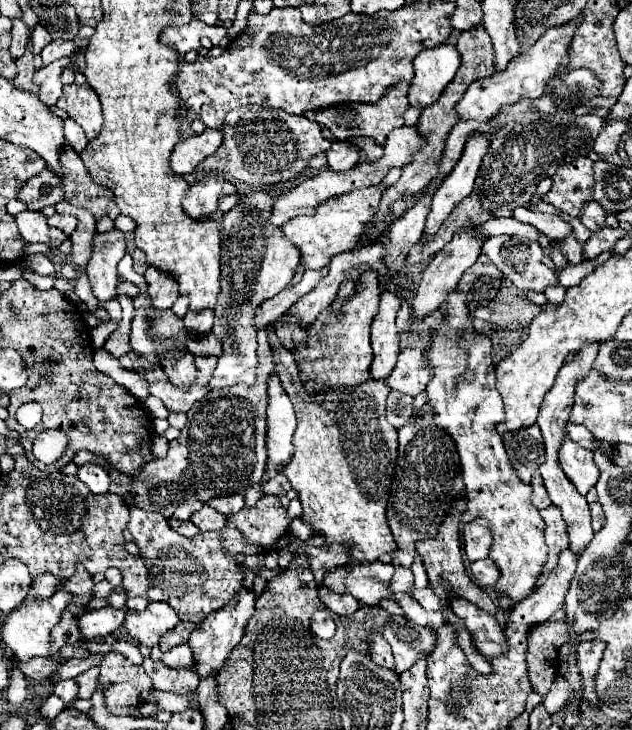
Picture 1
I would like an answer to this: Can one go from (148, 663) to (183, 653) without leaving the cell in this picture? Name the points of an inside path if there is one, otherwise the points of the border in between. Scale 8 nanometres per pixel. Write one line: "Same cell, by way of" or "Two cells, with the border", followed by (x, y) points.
Two cells, with the border (161, 660), (163, 661), (163, 664), (166, 664), (169, 668), (194, 669)

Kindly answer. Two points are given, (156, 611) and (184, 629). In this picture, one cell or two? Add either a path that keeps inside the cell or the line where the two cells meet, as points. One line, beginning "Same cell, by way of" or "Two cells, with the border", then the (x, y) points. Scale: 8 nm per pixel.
Two cells, with the border (159, 645), (161, 636), (164, 636), (167, 632), (169, 632), (169, 630), (176, 628), (177, 624), (179, 624), (179, 622), (182, 621)

